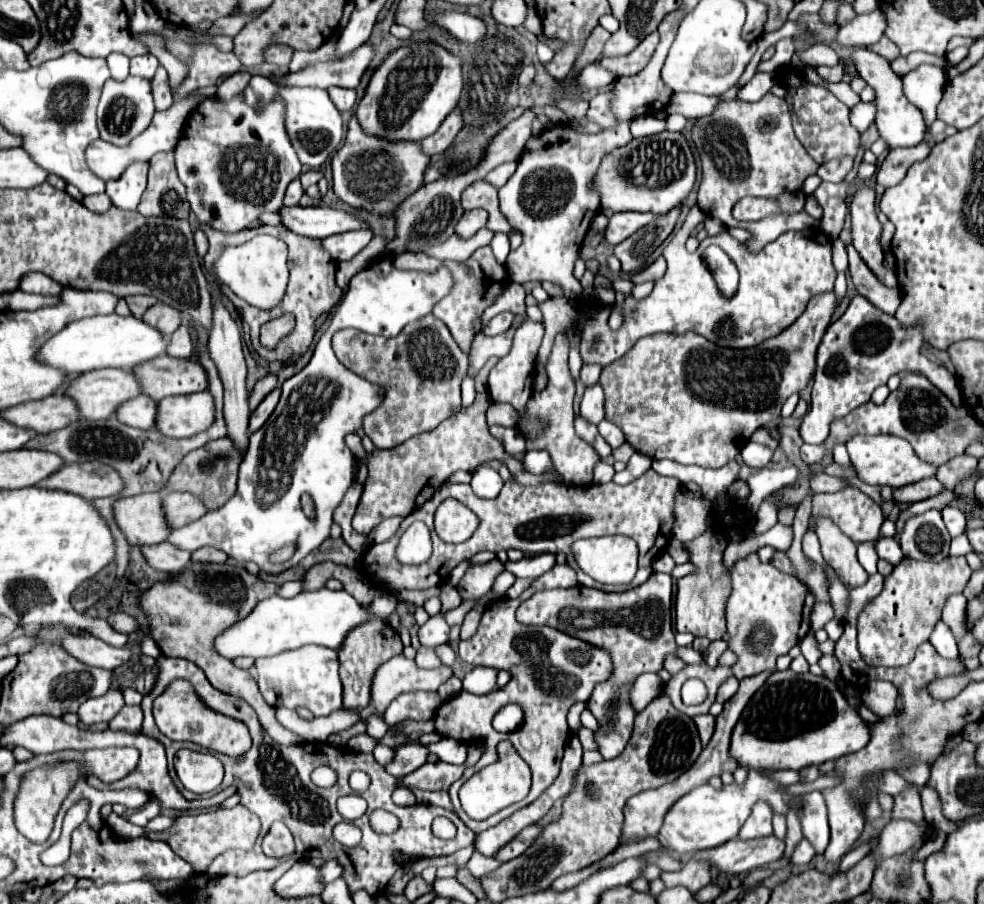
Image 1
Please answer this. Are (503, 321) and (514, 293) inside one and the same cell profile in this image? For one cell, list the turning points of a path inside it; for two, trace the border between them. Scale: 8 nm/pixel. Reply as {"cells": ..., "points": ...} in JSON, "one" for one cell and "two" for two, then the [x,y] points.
{"cells":"two","points":[[482,333],[482,330],[486,328],[486,324],[494,316],[498,316],[502,312],[511,312],[515,316]]}

